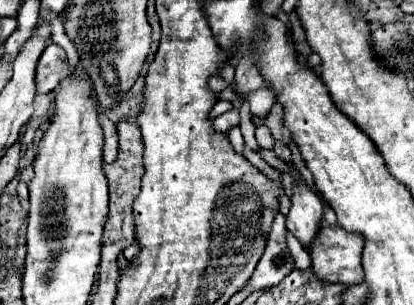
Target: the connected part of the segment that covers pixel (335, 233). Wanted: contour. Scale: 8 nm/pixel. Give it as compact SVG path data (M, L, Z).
M324 203L324 215L320 221L320 229L316 233L316 239L308 247L308 255L312 259L312 271L328 283L342 283L342 285L354 285L362 281L362 265L360 265L360 255L362 255L364 239L358 233L346 233L338 221L334 211Z

